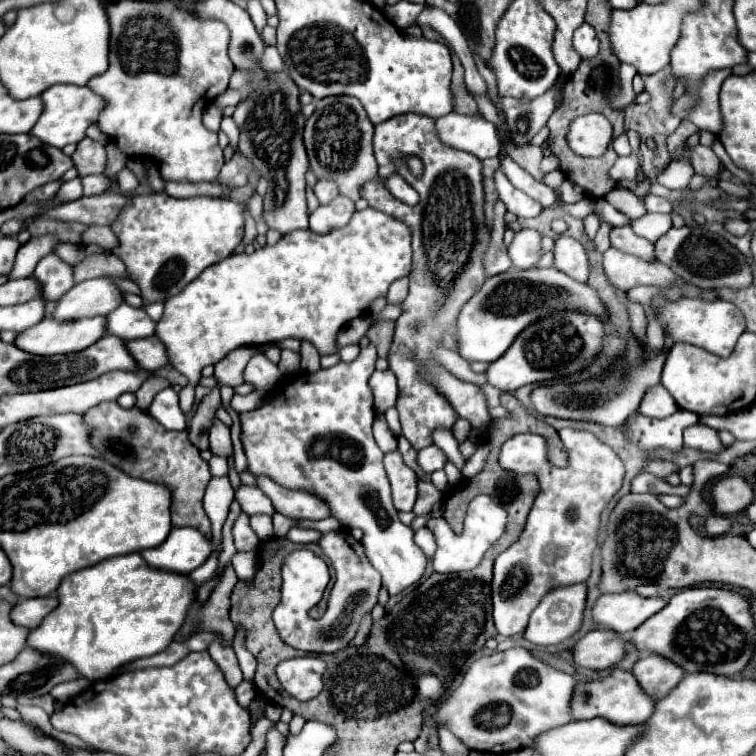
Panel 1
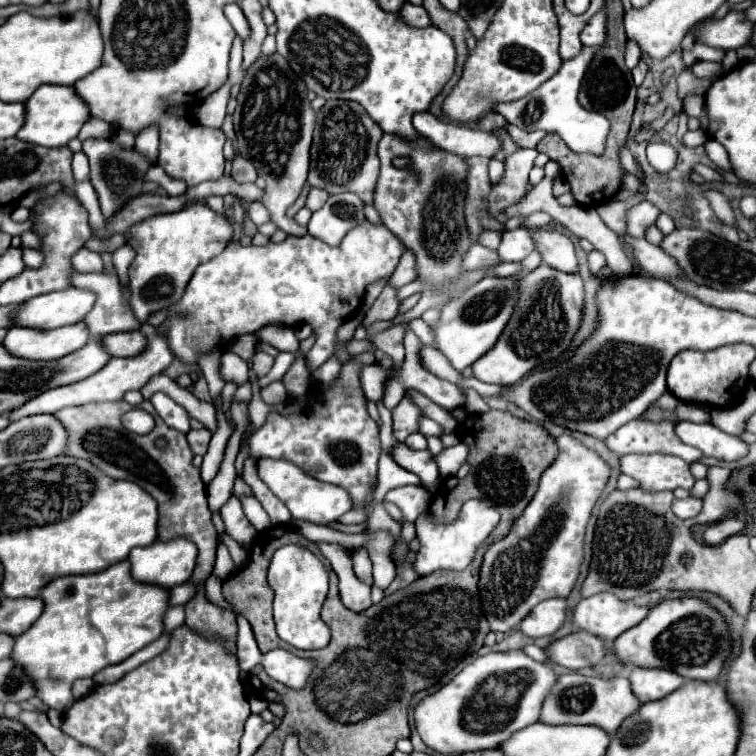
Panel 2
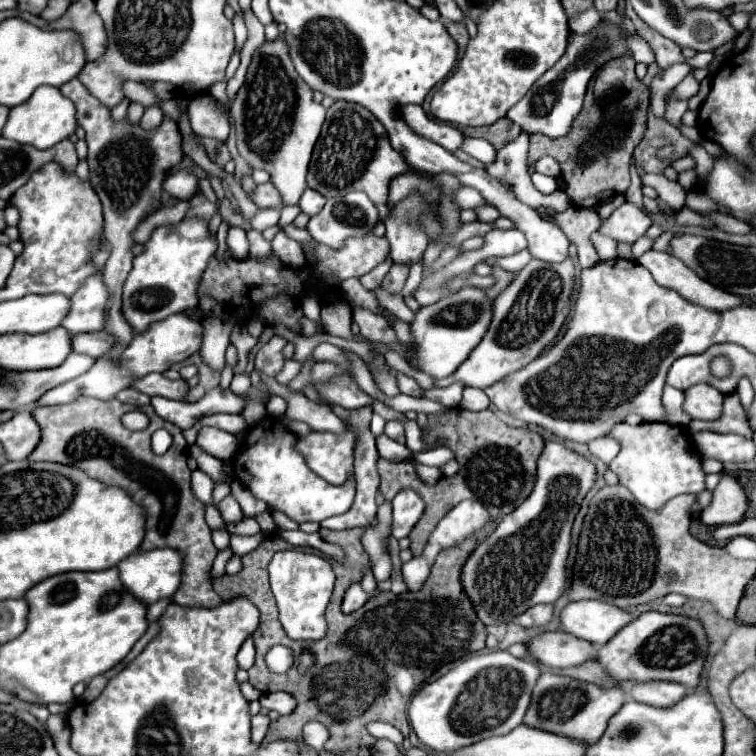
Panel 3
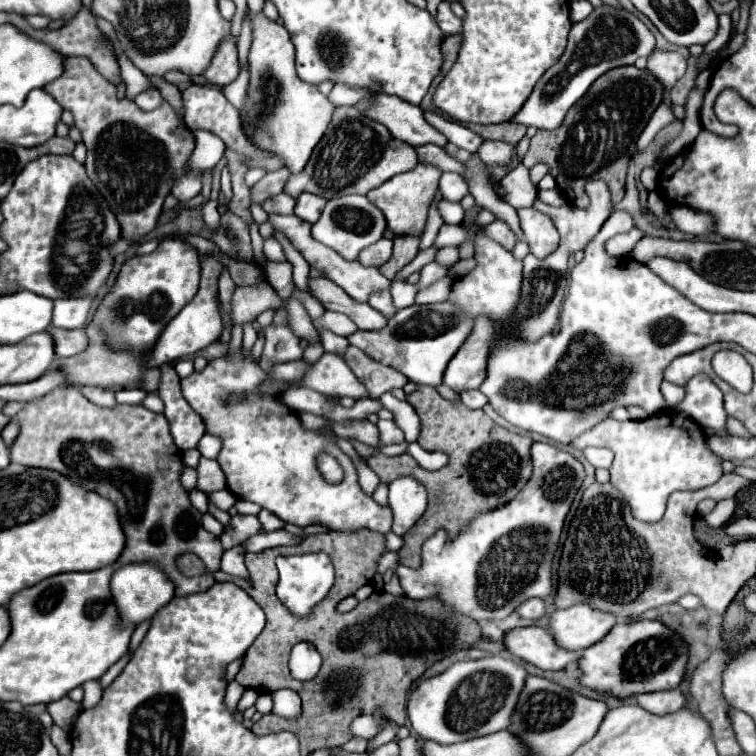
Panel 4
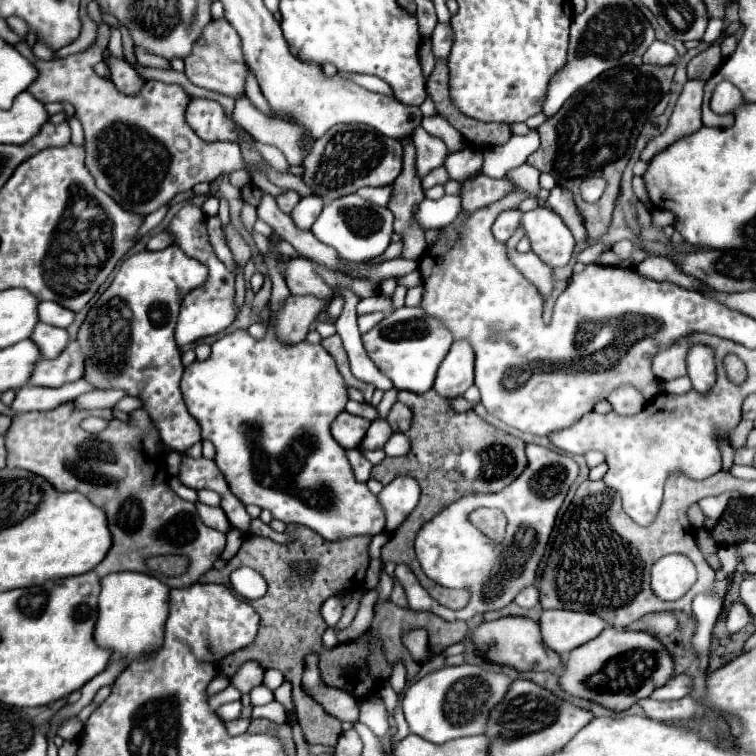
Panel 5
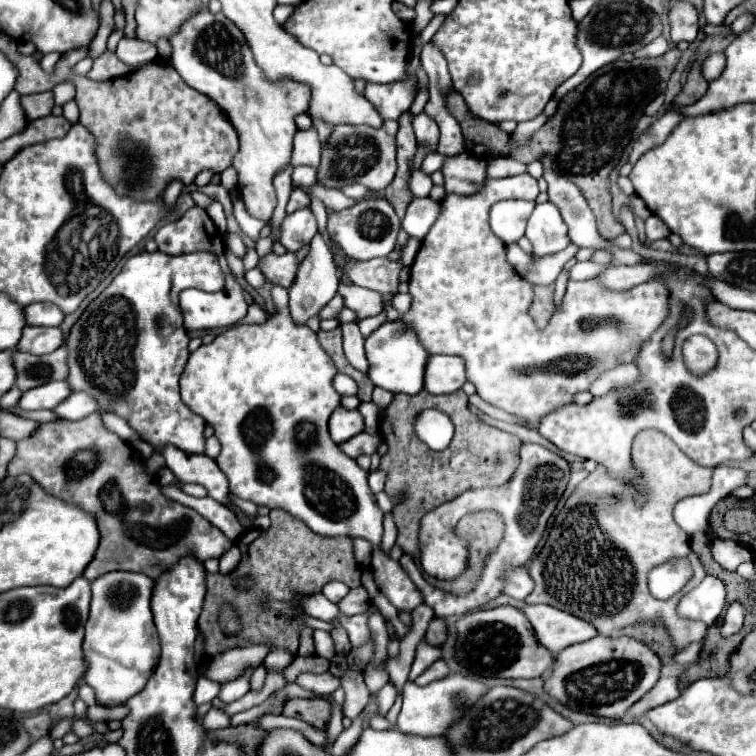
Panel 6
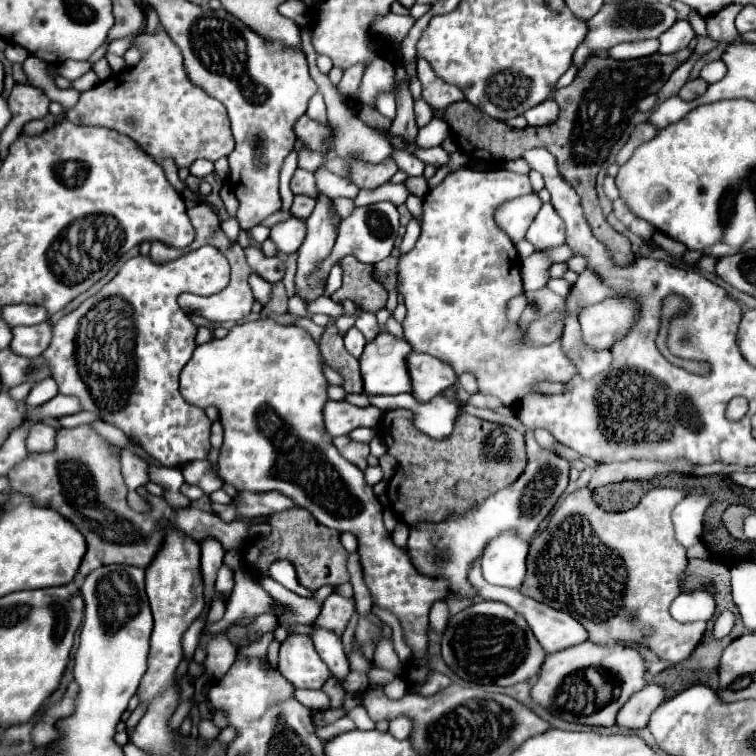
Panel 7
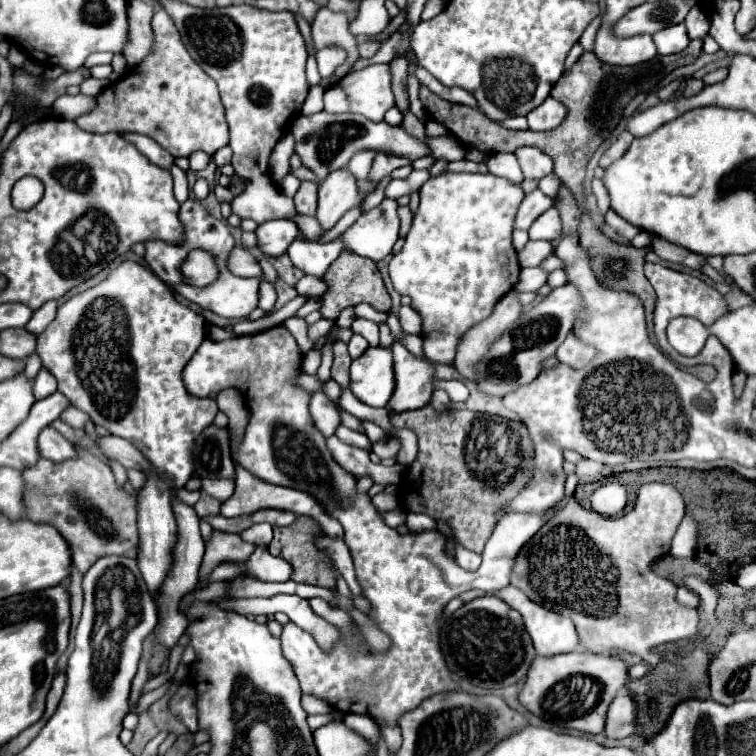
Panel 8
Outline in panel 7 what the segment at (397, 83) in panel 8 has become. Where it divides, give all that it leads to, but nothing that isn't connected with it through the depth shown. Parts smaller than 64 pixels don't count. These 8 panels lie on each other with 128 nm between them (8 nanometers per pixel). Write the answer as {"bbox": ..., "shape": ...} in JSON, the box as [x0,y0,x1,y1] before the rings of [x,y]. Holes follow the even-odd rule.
{"bbox":[390,86,418,142],"shape":[[[406,86],[398,92],[398,114],[392,120],[390,136],[398,136],[404,142],[414,142],[418,134],[416,122],[414,122],[414,100],[410,96],[410,90]]]}

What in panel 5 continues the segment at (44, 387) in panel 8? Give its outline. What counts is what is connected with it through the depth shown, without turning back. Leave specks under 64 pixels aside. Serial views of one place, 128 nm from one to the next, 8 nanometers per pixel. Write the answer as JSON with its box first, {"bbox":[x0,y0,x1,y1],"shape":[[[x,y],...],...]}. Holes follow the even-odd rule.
{"bbox":[10,380,96,412],"shape":[[[76,380],[72,384],[64,384],[60,388],[34,388],[24,386],[18,390],[14,402],[10,404],[12,412],[30,412],[30,410],[52,410],[64,402],[74,400],[82,392],[92,392],[96,386],[92,386],[86,380]]]}

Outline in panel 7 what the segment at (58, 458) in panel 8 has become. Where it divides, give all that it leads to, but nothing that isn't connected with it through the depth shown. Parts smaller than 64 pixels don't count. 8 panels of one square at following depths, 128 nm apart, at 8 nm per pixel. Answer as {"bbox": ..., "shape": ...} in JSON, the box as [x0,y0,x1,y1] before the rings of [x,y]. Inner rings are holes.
{"bbox":[26,422,56,452],"shape":[[[34,422],[28,430],[28,438],[26,438],[26,448],[30,452],[50,452],[50,448],[54,446],[54,434],[56,430],[44,422]]]}

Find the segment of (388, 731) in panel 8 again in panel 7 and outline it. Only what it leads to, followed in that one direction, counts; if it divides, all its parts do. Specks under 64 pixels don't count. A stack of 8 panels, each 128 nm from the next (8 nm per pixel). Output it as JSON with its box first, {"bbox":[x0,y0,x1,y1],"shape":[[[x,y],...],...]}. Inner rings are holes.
{"bbox":[390,716,414,740],"shape":[[[398,716],[398,718],[394,718],[390,722],[390,732],[396,738],[400,738],[400,740],[402,738],[408,738],[412,734],[412,730],[414,730],[414,724],[412,724],[412,720],[408,716]]]}

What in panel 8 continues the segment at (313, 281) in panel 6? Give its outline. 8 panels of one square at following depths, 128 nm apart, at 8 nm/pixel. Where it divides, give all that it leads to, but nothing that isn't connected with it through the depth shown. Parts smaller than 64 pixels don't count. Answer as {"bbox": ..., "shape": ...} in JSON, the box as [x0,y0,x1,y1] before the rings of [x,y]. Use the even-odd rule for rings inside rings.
{"bbox":[306,170,360,240],"shape":[[[348,170],[332,172],[320,184],[320,190],[318,190],[316,220],[320,222],[320,236],[306,238],[306,240],[320,240],[358,202],[360,202],[360,194],[356,192],[356,178],[354,178],[354,174],[350,174]]]}

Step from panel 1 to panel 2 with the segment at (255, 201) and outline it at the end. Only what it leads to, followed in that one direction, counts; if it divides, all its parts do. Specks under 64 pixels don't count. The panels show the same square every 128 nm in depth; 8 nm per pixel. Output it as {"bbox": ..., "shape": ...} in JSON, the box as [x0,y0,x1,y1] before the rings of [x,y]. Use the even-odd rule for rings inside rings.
{"bbox":[248,200,270,226],"shape":[[[256,200],[256,202],[250,204],[248,216],[250,216],[250,220],[252,220],[256,226],[260,226],[260,224],[264,224],[264,222],[270,220],[270,216],[268,216],[268,212],[266,212],[266,208],[264,208],[264,204],[262,204],[260,200]]]}

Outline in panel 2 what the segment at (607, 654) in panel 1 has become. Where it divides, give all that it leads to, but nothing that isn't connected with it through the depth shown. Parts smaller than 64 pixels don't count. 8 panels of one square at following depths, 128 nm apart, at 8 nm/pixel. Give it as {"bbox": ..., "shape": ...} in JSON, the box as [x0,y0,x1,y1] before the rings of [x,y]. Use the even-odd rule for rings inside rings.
{"bbox":[546,632,606,670],"shape":[[[574,632],[566,638],[554,640],[546,648],[550,662],[560,664],[568,670],[582,670],[596,666],[606,656],[606,644],[600,636],[588,632]]]}

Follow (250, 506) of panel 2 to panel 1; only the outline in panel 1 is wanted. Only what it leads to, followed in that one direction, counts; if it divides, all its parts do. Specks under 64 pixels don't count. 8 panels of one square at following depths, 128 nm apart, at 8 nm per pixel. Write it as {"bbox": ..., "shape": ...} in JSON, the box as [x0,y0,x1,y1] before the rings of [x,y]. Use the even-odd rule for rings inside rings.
{"bbox":[250,516,274,540],"shape":[[[252,516],[252,518],[250,518],[250,526],[252,526],[252,530],[256,532],[256,536],[258,536],[260,540],[270,540],[270,538],[274,538],[272,518],[270,518],[270,516]]]}

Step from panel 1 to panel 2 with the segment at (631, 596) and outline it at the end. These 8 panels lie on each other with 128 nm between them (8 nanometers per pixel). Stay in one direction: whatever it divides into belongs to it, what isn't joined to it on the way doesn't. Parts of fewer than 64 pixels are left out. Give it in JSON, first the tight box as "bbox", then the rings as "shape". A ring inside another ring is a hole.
{"bbox":[572,594,648,644],"shape":[[[596,594],[576,606],[572,620],[580,630],[588,630],[604,638],[606,644],[612,644],[622,632],[640,624],[648,612],[648,606],[636,606],[632,600],[620,600],[614,594]]]}

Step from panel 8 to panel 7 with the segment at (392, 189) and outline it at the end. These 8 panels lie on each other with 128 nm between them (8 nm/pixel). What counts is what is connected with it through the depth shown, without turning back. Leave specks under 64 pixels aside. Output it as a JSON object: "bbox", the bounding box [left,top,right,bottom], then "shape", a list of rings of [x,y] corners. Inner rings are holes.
{"bbox":[406,176,428,196],"shape":[[[420,176],[420,178],[408,178],[406,184],[412,190],[412,194],[416,194],[416,196],[426,196],[428,194],[428,186],[426,186],[426,178],[424,176]]]}

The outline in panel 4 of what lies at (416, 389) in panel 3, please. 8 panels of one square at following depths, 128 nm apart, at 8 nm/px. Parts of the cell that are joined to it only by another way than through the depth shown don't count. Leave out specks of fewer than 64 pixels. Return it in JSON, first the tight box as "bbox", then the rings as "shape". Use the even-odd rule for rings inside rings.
{"bbox":[344,346,408,398],"shape":[[[350,346],[346,350],[344,360],[348,362],[348,366],[356,374],[356,378],[368,388],[368,392],[374,398],[380,398],[384,392],[390,392],[394,388],[404,388],[408,384],[404,374],[372,360],[370,356],[366,356],[362,350],[358,350],[354,346]]]}

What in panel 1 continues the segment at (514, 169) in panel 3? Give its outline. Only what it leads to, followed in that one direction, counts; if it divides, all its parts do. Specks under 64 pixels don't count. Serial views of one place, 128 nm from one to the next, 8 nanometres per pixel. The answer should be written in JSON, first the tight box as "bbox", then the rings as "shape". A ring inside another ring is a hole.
{"bbox":[484,202,512,276],"shape":[[[498,202],[494,212],[496,212],[496,218],[494,218],[494,226],[492,226],[492,242],[490,242],[488,252],[484,254],[484,266],[486,266],[488,276],[496,276],[498,272],[510,270],[510,266],[512,266],[512,260],[506,252],[506,244],[502,242],[502,234],[506,230],[506,224],[504,224],[506,206],[502,202]]]}

